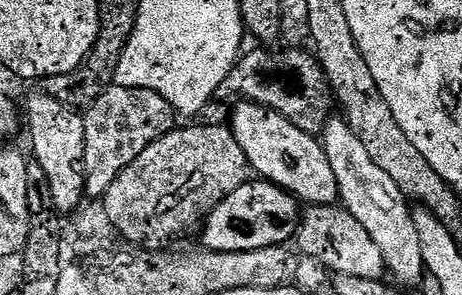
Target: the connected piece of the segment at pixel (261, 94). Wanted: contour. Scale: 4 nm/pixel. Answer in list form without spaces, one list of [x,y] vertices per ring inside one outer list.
[[[257,48],[261,49],[253,49],[250,53],[245,51],[238,56],[236,65],[223,79],[216,96],[254,101],[256,105],[274,109],[304,133],[320,134],[334,112],[335,98],[316,56],[301,49]]]

